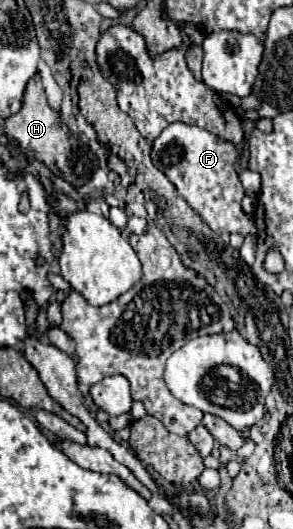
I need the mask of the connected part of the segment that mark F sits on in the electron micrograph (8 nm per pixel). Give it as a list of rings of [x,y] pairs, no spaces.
[[[171,123],[163,133],[153,141],[151,159],[157,169],[161,169],[167,179],[177,187],[179,195],[201,215],[201,219],[215,231],[215,233],[251,233],[255,235],[257,229],[253,221],[243,213],[241,199],[245,191],[241,181],[233,169],[237,153],[235,145],[201,129],[195,125],[185,123]]]

